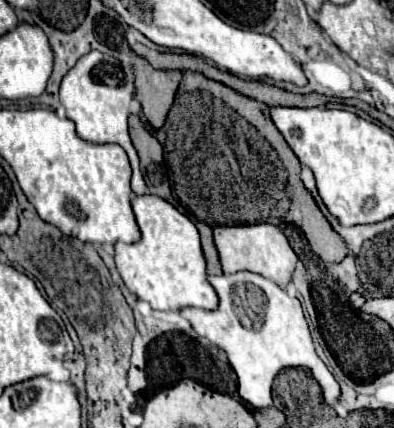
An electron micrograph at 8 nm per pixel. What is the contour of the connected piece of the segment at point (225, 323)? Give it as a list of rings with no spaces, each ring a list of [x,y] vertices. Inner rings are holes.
[[[236,272],[208,276],[208,282],[218,294],[218,306],[214,310],[200,308],[182,308],[180,314],[192,324],[192,328],[222,348],[238,376],[238,394],[244,402],[254,408],[272,406],[272,382],[278,370],[288,366],[304,366],[312,370],[314,378],[322,386],[324,400],[330,408],[336,406],[340,396],[338,382],[326,368],[326,364],[314,352],[308,324],[302,314],[298,298],[290,296],[276,282],[254,274],[254,272]]]

